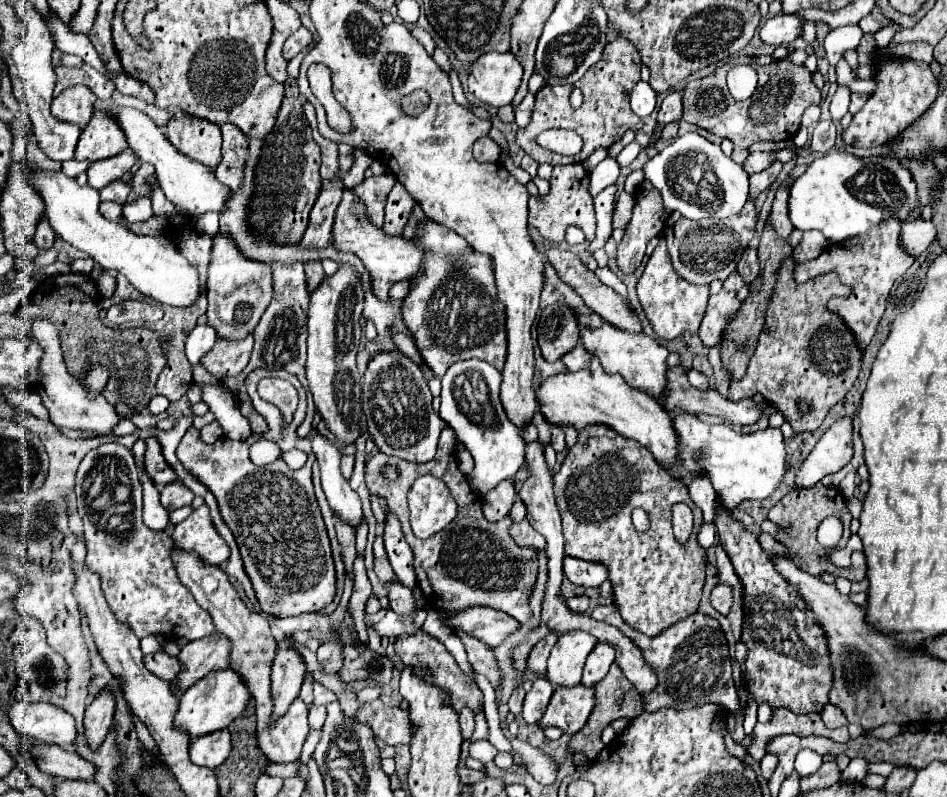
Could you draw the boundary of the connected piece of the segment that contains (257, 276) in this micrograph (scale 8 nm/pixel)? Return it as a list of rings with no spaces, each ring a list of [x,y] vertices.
[[[218,232],[212,238],[212,252],[210,252],[210,266],[208,266],[208,324],[216,328],[218,336],[240,340],[248,332],[252,332],[270,304],[270,292],[272,292],[272,272],[270,266],[246,258],[246,254],[240,250],[236,240],[226,234]]]

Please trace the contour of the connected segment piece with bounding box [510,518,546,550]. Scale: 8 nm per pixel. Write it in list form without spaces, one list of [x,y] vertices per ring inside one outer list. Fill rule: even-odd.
[[[526,518],[518,524],[512,524],[510,534],[512,534],[514,542],[520,546],[536,546],[540,550],[544,550],[544,546],[546,546],[546,540],[542,538],[542,534],[534,532],[534,528],[530,528],[530,522]]]

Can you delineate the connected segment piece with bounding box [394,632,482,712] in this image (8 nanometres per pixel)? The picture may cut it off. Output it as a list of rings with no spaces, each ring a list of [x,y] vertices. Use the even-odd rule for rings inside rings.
[[[416,632],[414,636],[398,636],[394,648],[404,664],[418,664],[418,668],[414,668],[418,672],[418,676],[426,676],[426,680],[434,680],[434,684],[438,684],[440,688],[450,690],[454,708],[458,712],[460,712],[462,704],[470,704],[470,708],[478,710],[478,706],[482,704],[482,692],[462,674],[462,670],[458,668],[454,658],[450,656],[450,652],[444,648],[444,644],[438,638],[434,638],[426,632]]]

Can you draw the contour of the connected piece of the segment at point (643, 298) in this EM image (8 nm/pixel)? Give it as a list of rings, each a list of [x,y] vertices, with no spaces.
[[[660,232],[658,238],[660,242],[648,260],[642,278],[638,280],[638,298],[644,306],[644,312],[654,332],[664,340],[672,340],[686,330],[690,332],[698,330],[706,310],[706,302],[708,302],[708,286],[694,286],[694,284],[688,284],[684,278],[680,278],[676,270],[672,268],[664,234]]]

